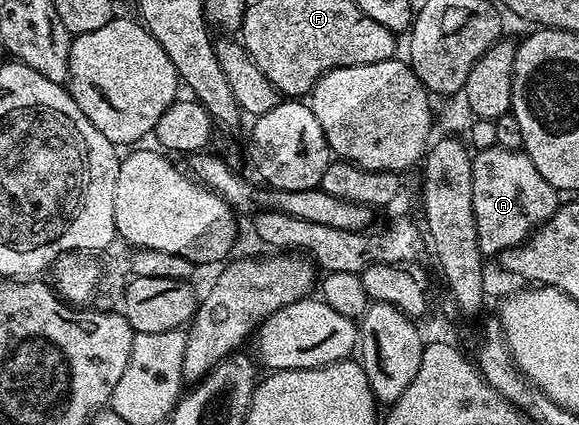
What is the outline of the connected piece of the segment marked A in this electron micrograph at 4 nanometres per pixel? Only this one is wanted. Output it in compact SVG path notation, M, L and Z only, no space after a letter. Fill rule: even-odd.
M492 145L486 149L476 150L473 158L473 206L475 207L475 223L477 224L477 234L479 235L479 247L482 254L486 258L496 258L504 251L504 249L515 249L518 245L522 245L530 233L537 228L538 225L542 225L551 214L553 214L559 204L558 190L551 187L551 183L547 183L547 179L543 179L543 175L539 175L539 171L535 171L535 163L531 163L529 156L525 154L521 149L509 150L505 149L501 145Z

